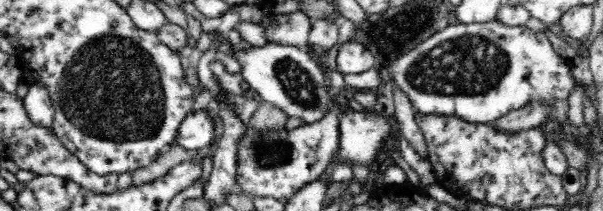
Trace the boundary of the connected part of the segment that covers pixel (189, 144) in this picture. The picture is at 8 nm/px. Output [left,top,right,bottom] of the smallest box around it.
[176,109,213,150]

